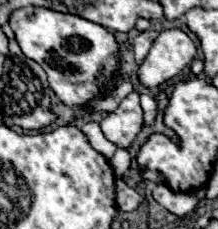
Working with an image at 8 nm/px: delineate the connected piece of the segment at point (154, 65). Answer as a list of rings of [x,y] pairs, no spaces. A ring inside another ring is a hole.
[[[179,28],[163,30],[153,42],[147,58],[139,66],[139,78],[145,88],[157,88],[165,80],[181,74],[185,66],[189,66],[197,56],[195,42],[187,36],[187,32]]]

